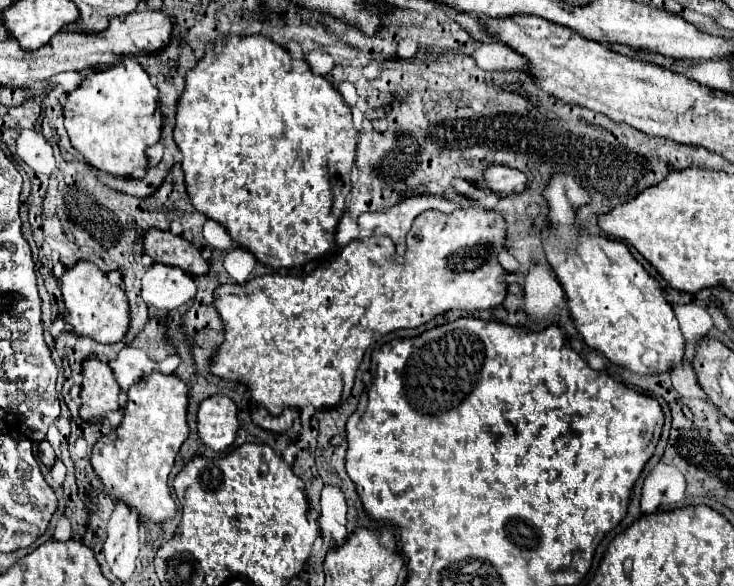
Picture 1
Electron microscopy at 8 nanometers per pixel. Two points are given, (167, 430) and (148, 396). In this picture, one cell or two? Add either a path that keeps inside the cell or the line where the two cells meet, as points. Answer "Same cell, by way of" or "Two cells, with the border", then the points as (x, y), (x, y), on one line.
Same cell, by way of (156, 414)

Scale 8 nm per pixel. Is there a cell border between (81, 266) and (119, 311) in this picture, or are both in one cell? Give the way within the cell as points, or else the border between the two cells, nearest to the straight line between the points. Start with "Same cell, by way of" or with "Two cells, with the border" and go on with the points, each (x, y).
Same cell, by way of (77, 296), (103, 312)

